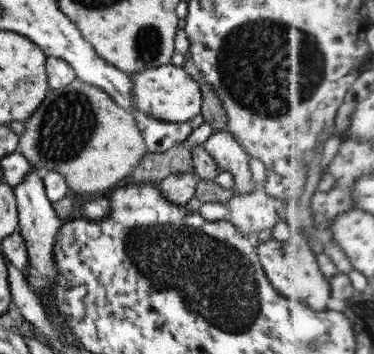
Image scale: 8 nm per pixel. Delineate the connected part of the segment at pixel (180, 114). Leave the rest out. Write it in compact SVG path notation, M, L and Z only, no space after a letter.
M162 65L144 69L131 76L133 81L134 107L155 120L172 123L186 123L201 113L201 89L199 83L182 67Z

